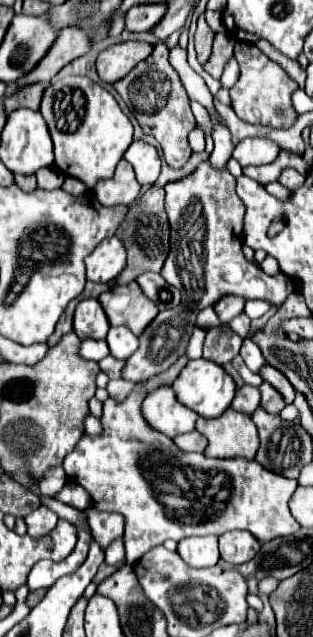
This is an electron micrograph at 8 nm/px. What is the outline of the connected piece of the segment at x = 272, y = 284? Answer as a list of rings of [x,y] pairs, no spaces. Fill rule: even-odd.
[[[201,162],[201,166],[187,178],[167,184],[165,186],[165,210],[169,216],[169,224],[171,224],[171,252],[165,260],[165,266],[161,270],[161,276],[169,282],[169,284],[177,284],[177,288],[181,290],[181,304],[173,310],[165,310],[159,312],[157,318],[145,328],[145,332],[139,336],[139,348],[137,352],[127,360],[125,368],[123,368],[123,378],[131,380],[131,382],[147,382],[149,378],[165,372],[171,364],[177,362],[177,358],[185,352],[187,342],[191,338],[191,330],[195,326],[197,314],[207,308],[213,306],[217,300],[221,300],[223,296],[241,296],[245,300],[267,300],[273,306],[281,306],[285,302],[285,298],[295,290],[293,282],[287,280],[285,274],[277,274],[277,276],[267,276],[263,270],[259,270],[255,264],[247,262],[243,256],[243,219],[245,214],[245,206],[235,192],[235,178],[227,172],[227,168],[223,170],[213,170],[209,166],[209,162]]]

